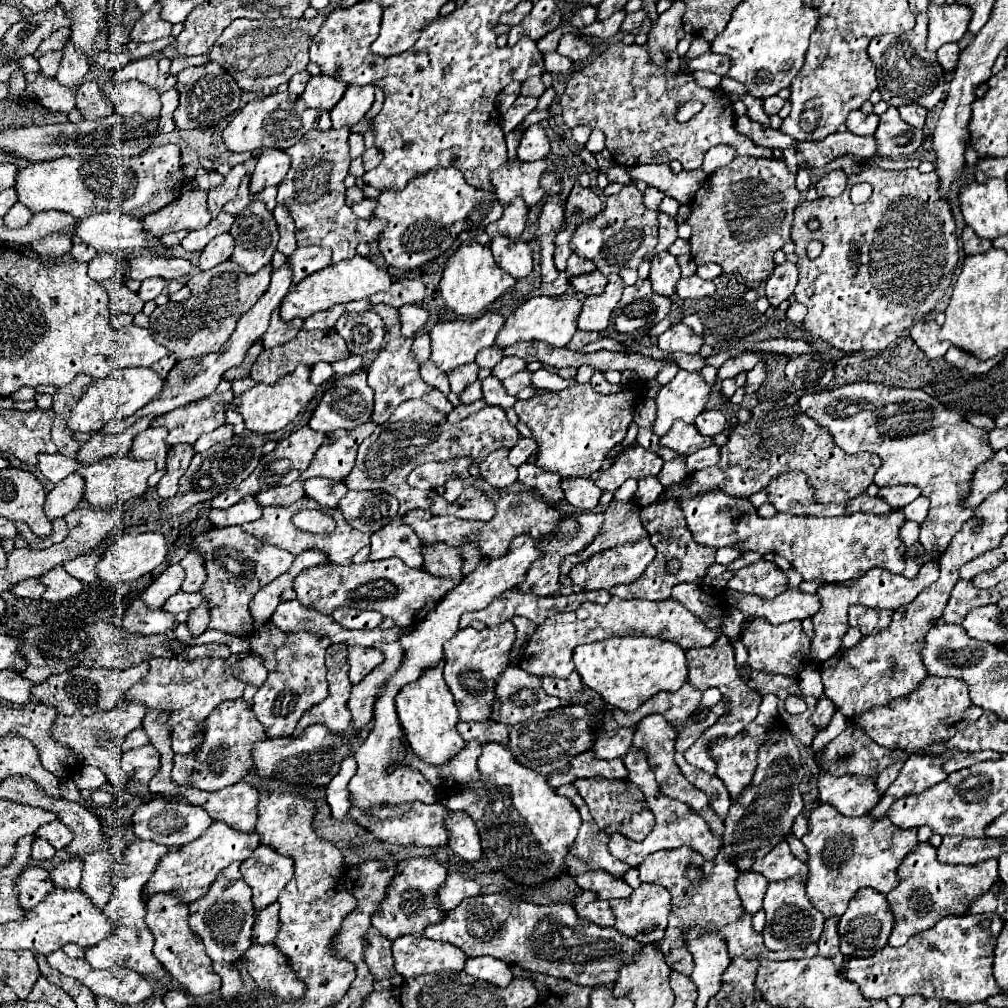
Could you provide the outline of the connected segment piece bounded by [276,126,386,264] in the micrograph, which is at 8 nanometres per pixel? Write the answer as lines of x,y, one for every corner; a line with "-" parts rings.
344,126
340,130
308,130
294,146
286,152
292,158
292,166
284,176
284,182
278,186
278,204
284,204
294,222
296,222
296,240
298,246
328,246
332,248
334,256
332,262
348,260
356,254
356,246
360,242
374,242
378,240
382,228
386,226
384,220
372,216
368,220
358,218
350,206
344,202
344,178
350,168
350,154
348,154
348,134
350,128

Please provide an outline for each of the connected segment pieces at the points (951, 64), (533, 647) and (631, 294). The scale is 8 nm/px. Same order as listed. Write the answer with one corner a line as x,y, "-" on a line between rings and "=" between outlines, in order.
944,44
944,46
938,50
938,62
942,64
942,68
944,68
946,72
952,72
952,70
956,68
958,56
960,56
958,44
=
610,598
606,606
584,602
574,612
562,612
548,618
544,624
536,628
536,634
526,644
520,668
534,676
556,676
568,678
574,670
572,654
574,648
580,644
590,644
596,640
606,640
610,636
658,636
664,640
678,642
684,650
690,648
706,648
716,642
718,632
710,630
696,614
684,608
676,600
662,600
662,602
648,602
648,600
622,600
=
648,278
638,280
632,286
624,288
622,300
618,302
618,306
612,312
612,320
610,320
610,334
612,340
620,340
620,332
614,326
614,320
618,316
628,316
628,318
642,318
644,326
642,330
650,330
654,324
658,324
670,310
672,306
672,298
664,298
660,294
656,294
652,290
652,282
648,282

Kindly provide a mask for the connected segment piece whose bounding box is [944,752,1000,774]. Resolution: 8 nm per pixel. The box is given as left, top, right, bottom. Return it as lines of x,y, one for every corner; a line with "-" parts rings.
960,752
960,754
954,754
948,762
944,762
946,766
946,772
958,772
962,768
968,768
972,764
978,764
978,762
986,762
986,760
1000,760
1000,754
996,752

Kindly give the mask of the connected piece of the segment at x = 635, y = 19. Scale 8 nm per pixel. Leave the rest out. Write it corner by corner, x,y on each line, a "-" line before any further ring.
638,10
634,14
626,14
624,22
622,22
622,32
634,32
634,28
638,28
642,24
642,20
646,18
646,12
644,10

